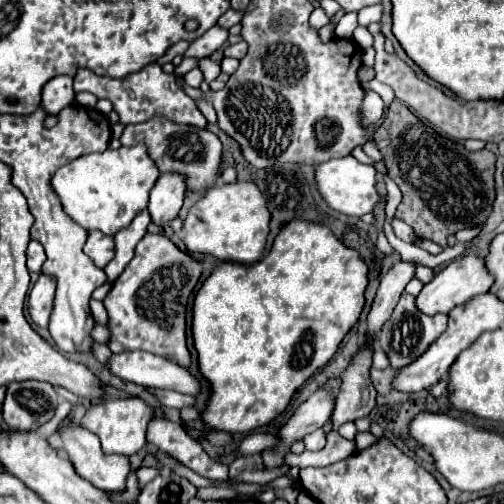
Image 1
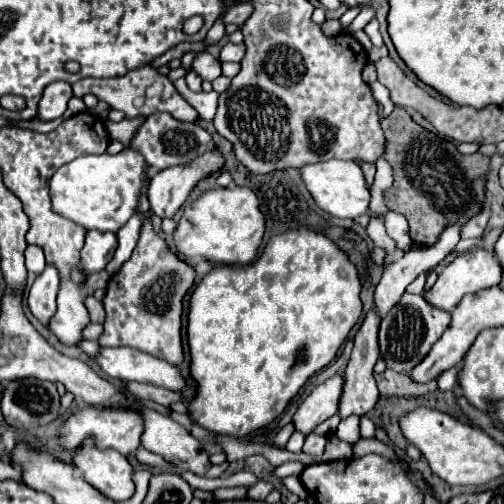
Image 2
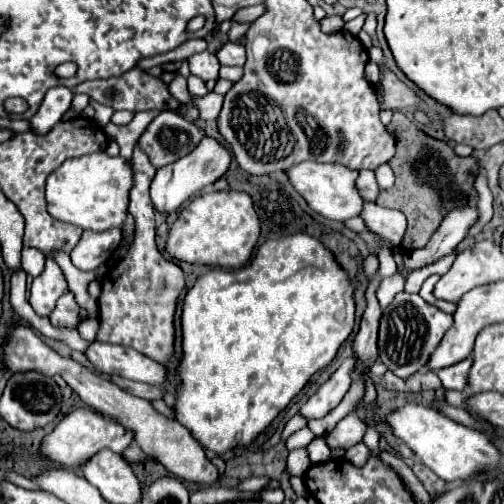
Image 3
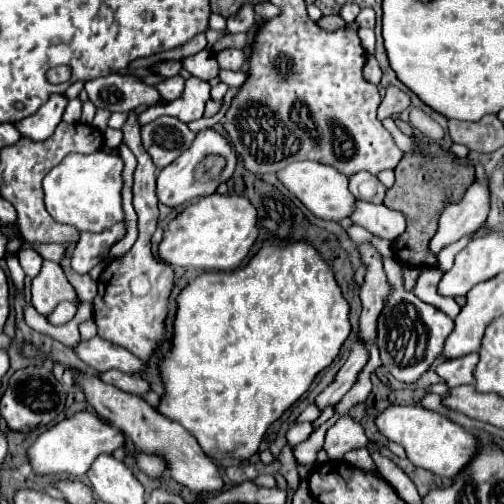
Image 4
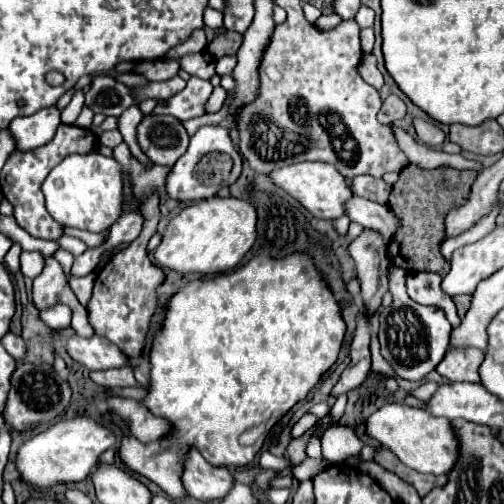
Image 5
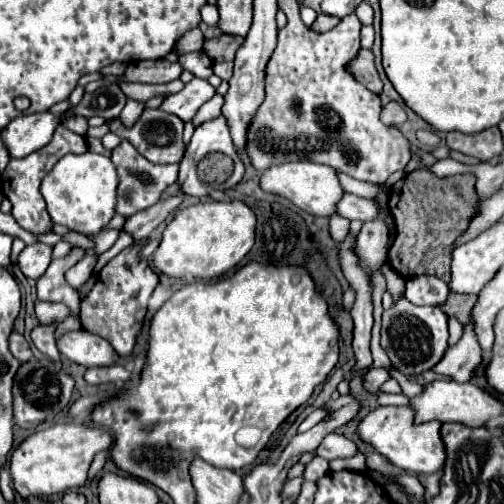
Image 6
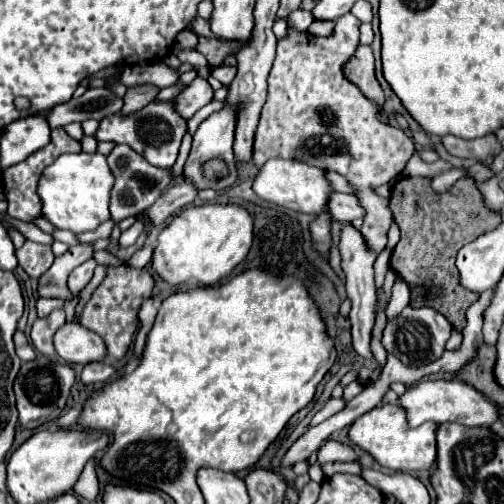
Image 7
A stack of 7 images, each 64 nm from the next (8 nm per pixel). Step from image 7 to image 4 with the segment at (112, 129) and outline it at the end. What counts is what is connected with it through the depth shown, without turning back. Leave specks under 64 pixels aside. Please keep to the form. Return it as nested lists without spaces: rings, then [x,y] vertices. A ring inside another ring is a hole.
[[[160,116],[150,124],[142,126],[142,146],[158,168],[166,168],[180,154],[188,150],[194,140],[194,132],[172,116]]]

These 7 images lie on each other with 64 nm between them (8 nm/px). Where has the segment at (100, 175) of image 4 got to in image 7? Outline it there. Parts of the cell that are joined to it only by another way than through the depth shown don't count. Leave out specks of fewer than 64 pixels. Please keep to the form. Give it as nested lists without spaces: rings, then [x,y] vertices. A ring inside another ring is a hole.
[[[78,152],[78,154],[62,154],[48,166],[38,182],[36,194],[42,202],[42,216],[52,222],[60,230],[70,230],[74,234],[96,230],[102,222],[110,220],[108,204],[110,190],[114,184],[114,176],[106,164],[106,156],[94,152]]]

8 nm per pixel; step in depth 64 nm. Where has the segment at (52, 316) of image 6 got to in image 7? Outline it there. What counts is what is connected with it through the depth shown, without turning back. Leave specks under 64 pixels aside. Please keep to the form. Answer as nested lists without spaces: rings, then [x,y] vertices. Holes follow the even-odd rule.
[[[38,298],[38,302],[36,302],[36,310],[38,310],[38,316],[40,318],[48,316],[52,310],[62,308],[62,306],[64,306],[64,302],[62,300],[56,300],[56,298]]]

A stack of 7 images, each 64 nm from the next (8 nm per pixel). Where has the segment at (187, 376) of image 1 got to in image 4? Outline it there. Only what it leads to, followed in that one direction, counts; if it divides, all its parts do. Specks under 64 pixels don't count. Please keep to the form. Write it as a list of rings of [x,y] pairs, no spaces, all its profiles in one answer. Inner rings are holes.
[[[94,336],[92,340],[82,340],[74,348],[76,356],[86,362],[90,368],[96,372],[106,372],[106,370],[122,370],[130,374],[140,374],[144,370],[144,362],[138,360],[134,354],[126,352],[126,348],[120,348],[118,344],[106,342],[100,336]]]

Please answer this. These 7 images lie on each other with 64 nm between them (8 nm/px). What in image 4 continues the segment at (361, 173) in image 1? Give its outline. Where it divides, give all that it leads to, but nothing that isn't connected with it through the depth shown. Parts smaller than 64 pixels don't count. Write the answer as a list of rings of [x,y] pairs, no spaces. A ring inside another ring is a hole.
[[[294,162],[288,168],[282,168],[278,174],[278,180],[318,218],[322,220],[334,220],[340,222],[342,218],[352,214],[356,198],[348,190],[348,176],[340,174],[336,168],[320,162]]]

